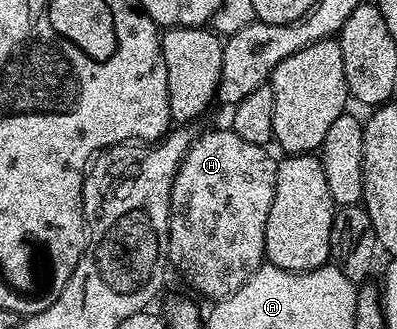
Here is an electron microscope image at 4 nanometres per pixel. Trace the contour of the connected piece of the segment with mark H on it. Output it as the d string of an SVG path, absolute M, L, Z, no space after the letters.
M229 128L211 130L192 141L187 155L177 168L171 189L169 262L174 273L176 270L197 293L204 294L210 300L228 298L264 265L265 220L269 220L269 208L273 204L277 165L276 159L271 159L271 152L268 147L241 140L241 136Z

